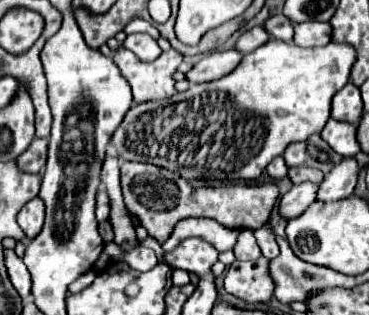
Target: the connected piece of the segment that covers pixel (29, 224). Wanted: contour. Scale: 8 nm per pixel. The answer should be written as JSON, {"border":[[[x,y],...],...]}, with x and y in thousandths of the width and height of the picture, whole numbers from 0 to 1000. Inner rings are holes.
{"border":[[[106,625],[68,644],[62,663],[46,683],[46,708],[51,708],[51,721],[68,733],[68,746],[79,759],[106,746],[106,733],[117,721],[117,695],[122,695],[122,651],[117,651],[117,638]]]}

